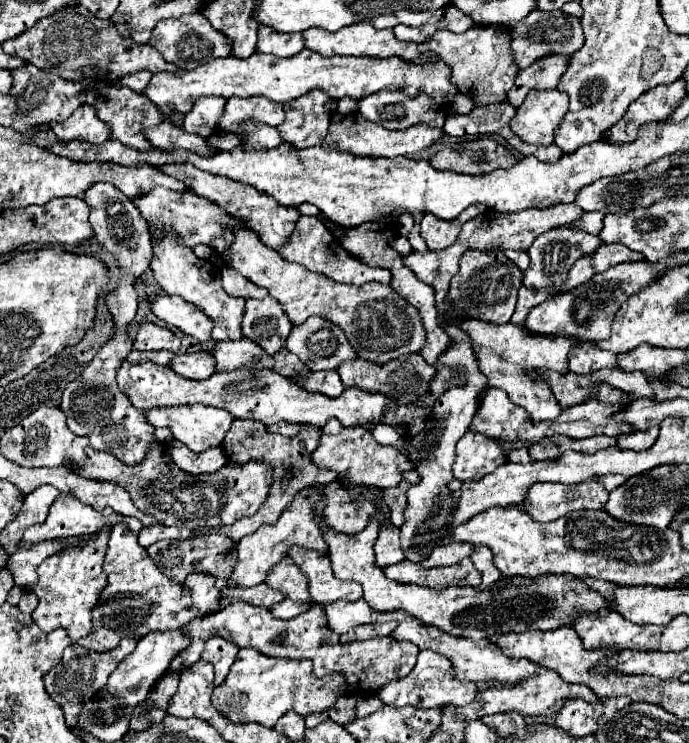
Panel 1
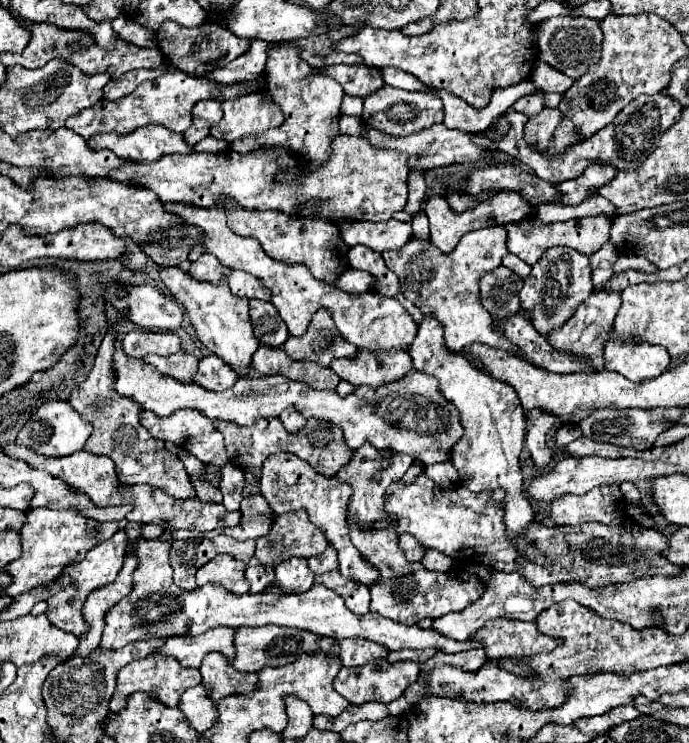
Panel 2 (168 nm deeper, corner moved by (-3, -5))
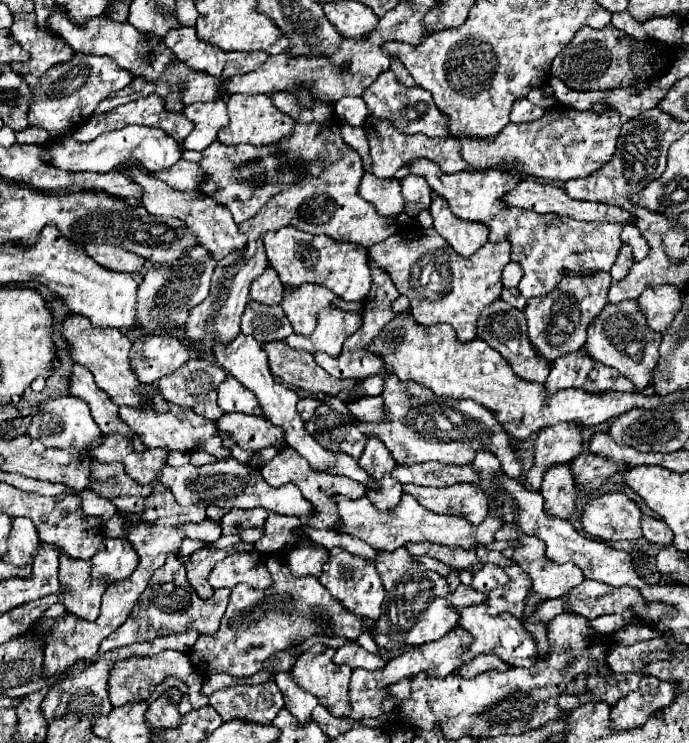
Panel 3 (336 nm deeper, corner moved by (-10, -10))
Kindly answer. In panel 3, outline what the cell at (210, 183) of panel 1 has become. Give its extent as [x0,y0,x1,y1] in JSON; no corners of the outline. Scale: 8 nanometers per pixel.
[264,226,372,302]

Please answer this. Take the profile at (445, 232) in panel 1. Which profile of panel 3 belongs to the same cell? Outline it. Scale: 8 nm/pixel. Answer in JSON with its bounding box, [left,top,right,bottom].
[430,196,488,256]

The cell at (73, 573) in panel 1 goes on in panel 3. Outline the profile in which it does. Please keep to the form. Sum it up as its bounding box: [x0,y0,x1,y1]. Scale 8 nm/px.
[90,538,138,584]

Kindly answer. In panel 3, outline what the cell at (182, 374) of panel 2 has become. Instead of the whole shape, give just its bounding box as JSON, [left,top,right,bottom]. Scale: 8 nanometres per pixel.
[158,358,228,422]

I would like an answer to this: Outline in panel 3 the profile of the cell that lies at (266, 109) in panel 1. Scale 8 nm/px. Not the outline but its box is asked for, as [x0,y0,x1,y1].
[218,94,292,146]

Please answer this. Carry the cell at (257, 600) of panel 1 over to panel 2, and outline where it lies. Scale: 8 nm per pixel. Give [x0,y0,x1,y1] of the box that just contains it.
[101,539,481,653]

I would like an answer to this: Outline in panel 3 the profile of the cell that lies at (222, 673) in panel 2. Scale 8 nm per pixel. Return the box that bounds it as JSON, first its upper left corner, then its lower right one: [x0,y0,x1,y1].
[210,680,284,722]

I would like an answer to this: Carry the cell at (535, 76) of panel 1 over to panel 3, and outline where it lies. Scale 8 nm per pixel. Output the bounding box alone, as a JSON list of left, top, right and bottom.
[510,98,544,122]

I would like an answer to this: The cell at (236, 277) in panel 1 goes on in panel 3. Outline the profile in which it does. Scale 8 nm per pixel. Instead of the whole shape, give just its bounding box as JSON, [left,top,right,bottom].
[250,268,284,306]

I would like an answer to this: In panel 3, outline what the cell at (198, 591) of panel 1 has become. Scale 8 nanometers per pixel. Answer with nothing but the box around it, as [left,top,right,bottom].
[208,552,272,590]

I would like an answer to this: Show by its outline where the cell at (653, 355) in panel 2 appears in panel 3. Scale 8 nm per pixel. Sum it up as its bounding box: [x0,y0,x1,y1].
[584,300,662,392]

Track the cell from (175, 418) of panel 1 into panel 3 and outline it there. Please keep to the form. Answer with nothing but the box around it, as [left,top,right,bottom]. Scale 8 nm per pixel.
[120,394,230,460]

